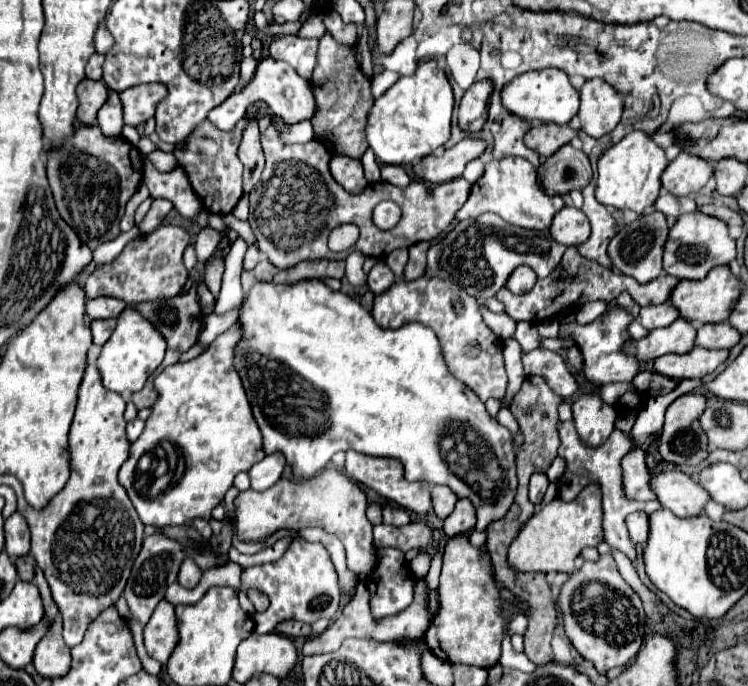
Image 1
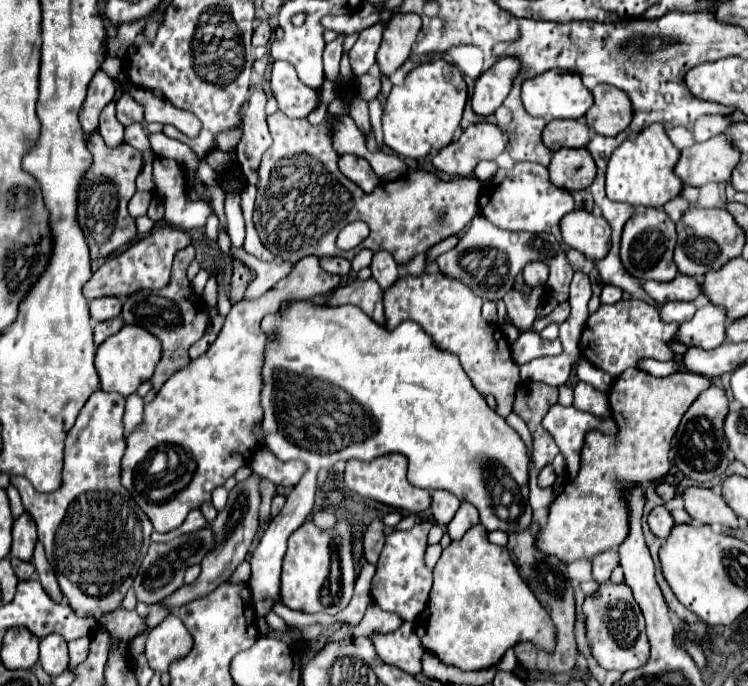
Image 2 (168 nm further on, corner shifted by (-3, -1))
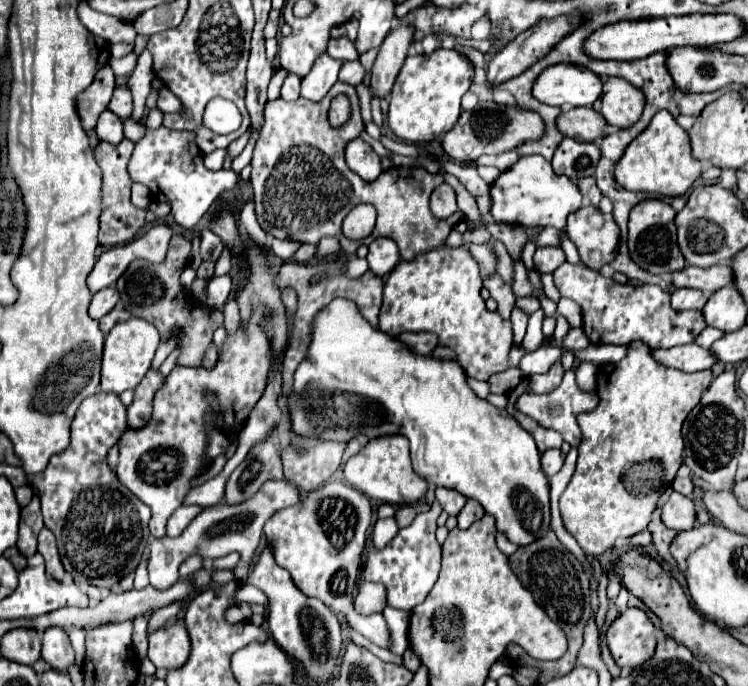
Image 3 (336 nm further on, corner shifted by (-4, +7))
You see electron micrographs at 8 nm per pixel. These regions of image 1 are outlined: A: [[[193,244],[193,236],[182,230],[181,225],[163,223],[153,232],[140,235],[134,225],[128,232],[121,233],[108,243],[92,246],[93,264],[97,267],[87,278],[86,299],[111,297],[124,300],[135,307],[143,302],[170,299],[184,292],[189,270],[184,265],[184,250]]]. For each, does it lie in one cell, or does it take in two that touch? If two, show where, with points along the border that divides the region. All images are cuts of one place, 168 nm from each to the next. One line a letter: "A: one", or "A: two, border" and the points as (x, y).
A: two, border (141, 235), (128, 241), (111, 261), (97, 267)

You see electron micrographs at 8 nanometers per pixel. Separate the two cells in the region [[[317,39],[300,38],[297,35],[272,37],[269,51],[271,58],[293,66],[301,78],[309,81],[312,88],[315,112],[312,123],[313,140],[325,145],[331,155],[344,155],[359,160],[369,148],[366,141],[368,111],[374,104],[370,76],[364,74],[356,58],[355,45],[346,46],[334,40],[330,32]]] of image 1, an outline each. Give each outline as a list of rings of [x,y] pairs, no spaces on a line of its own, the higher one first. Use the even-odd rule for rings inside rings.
[[[330,32],[319,39],[317,66],[309,84],[312,88],[315,112],[309,119],[312,123],[313,140],[325,145],[331,155],[344,155],[359,160],[369,148],[366,141],[368,111],[374,104],[370,76],[364,74],[356,58],[355,45],[346,46],[334,40]]]
[[[278,35],[272,37],[269,51],[271,58],[283,61],[293,66],[296,73],[307,81],[317,66],[319,55],[319,40],[300,38],[297,35]]]

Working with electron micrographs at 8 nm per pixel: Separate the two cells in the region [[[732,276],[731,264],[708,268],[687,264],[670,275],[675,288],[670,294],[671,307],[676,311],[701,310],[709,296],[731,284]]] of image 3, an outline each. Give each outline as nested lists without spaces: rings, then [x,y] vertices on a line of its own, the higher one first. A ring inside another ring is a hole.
[[[687,264],[681,271],[671,273],[670,280],[675,289],[690,288],[712,296],[725,285],[731,284],[732,276],[731,264],[708,268]]]
[[[690,288],[675,289],[670,294],[671,307],[676,311],[701,310],[708,301],[706,293]]]

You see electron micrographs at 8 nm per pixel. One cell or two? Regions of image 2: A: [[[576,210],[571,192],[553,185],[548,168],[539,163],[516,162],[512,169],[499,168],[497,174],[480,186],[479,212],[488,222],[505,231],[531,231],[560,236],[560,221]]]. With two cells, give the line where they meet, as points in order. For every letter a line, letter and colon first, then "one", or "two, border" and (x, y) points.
A: one

